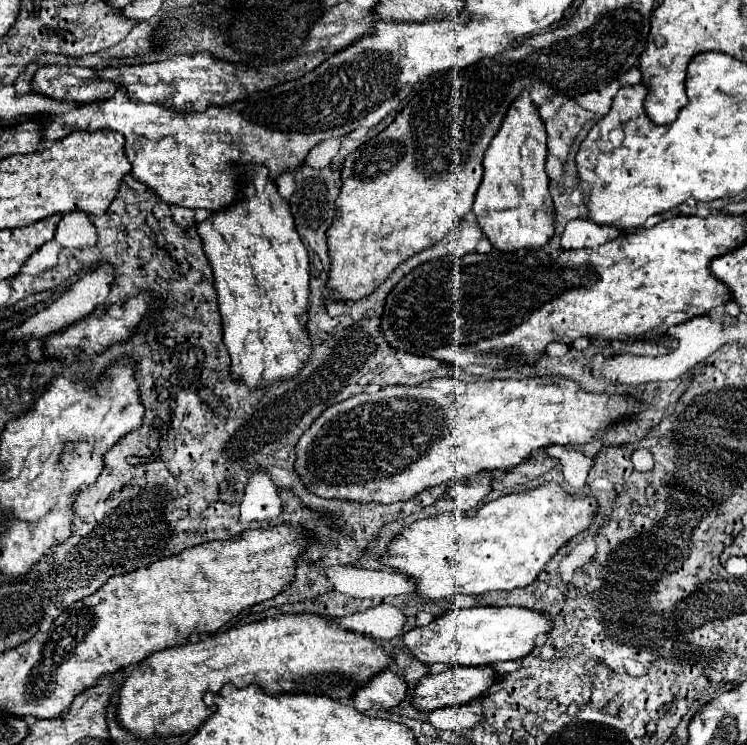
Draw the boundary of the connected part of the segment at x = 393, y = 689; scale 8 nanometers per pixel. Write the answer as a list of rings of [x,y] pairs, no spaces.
[[[385,670],[377,674],[367,686],[357,690],[353,698],[353,706],[361,712],[369,708],[391,710],[399,706],[405,696],[407,696],[407,682],[399,674]]]

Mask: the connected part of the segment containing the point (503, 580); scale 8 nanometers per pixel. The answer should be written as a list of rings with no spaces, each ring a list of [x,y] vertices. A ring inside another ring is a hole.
[[[547,482],[533,490],[499,496],[473,516],[449,512],[417,520],[389,544],[383,564],[409,574],[415,580],[415,592],[427,600],[525,588],[559,548],[591,526],[595,514],[595,498],[575,498],[557,482]]]

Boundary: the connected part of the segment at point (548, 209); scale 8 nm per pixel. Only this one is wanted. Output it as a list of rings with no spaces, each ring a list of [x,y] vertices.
[[[521,94],[509,108],[499,132],[495,134],[489,148],[485,150],[485,158],[483,158],[485,174],[473,202],[473,214],[477,216],[479,228],[495,250],[501,252],[519,252],[531,248],[539,250],[553,238],[555,206],[549,194],[549,178],[545,174],[545,162],[547,162],[547,136],[545,136],[543,120],[539,118],[535,106],[531,106],[531,98],[527,98],[527,94]]]

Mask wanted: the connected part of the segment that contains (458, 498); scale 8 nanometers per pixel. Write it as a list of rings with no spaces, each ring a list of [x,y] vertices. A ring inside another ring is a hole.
[[[483,472],[477,476],[471,476],[463,484],[453,484],[447,490],[447,496],[453,500],[457,512],[467,512],[477,508],[477,504],[491,492],[491,472]]]

